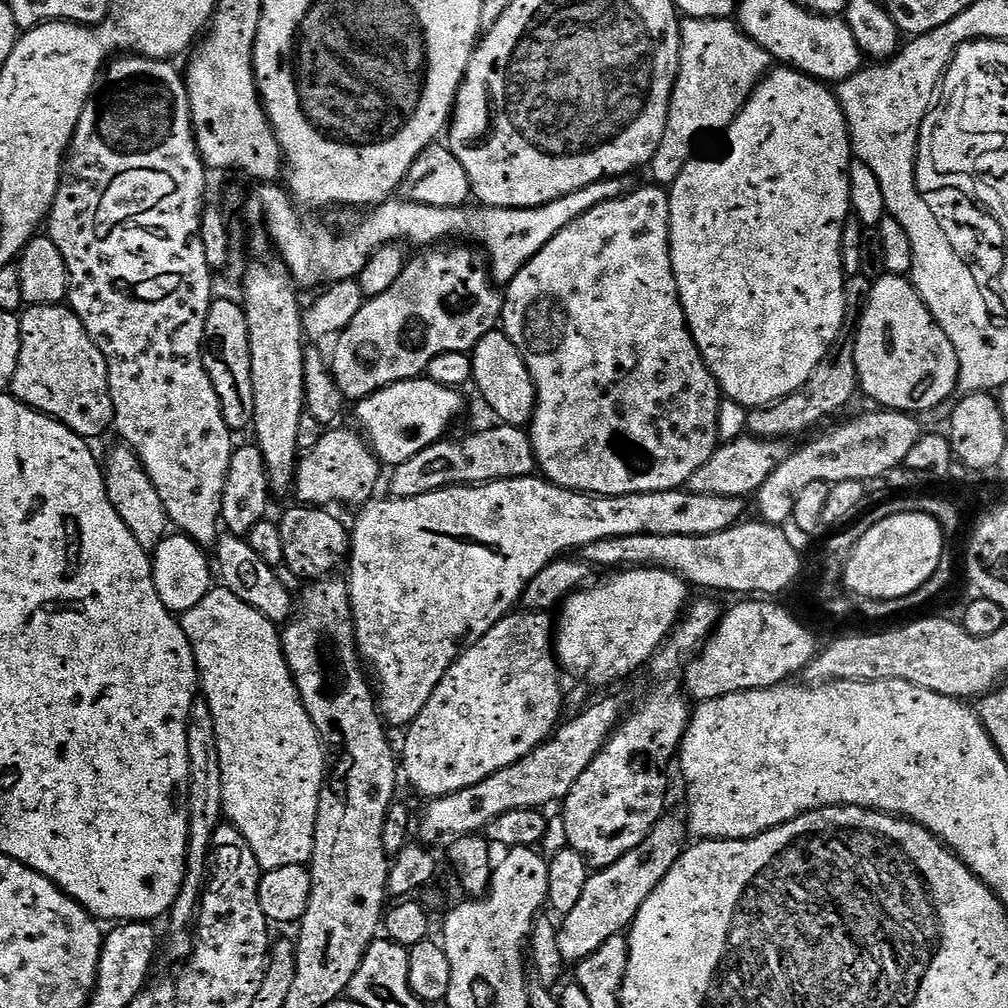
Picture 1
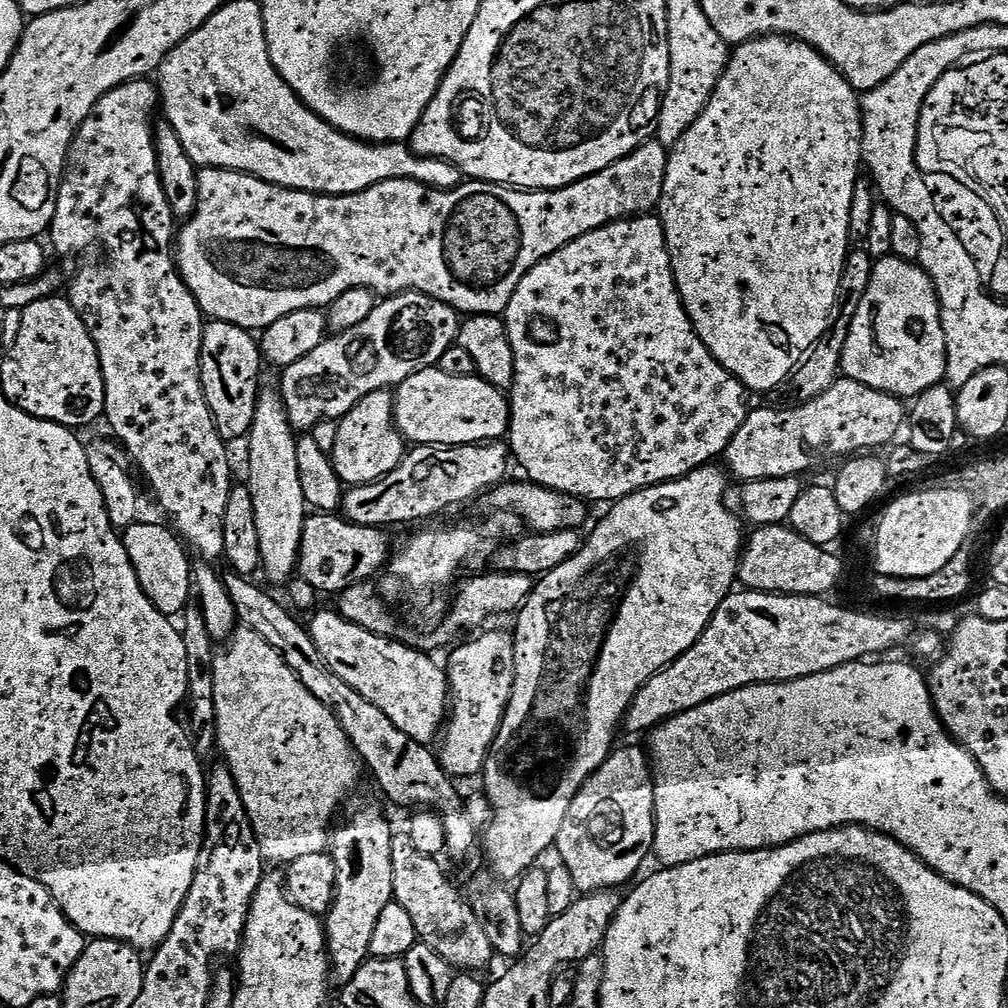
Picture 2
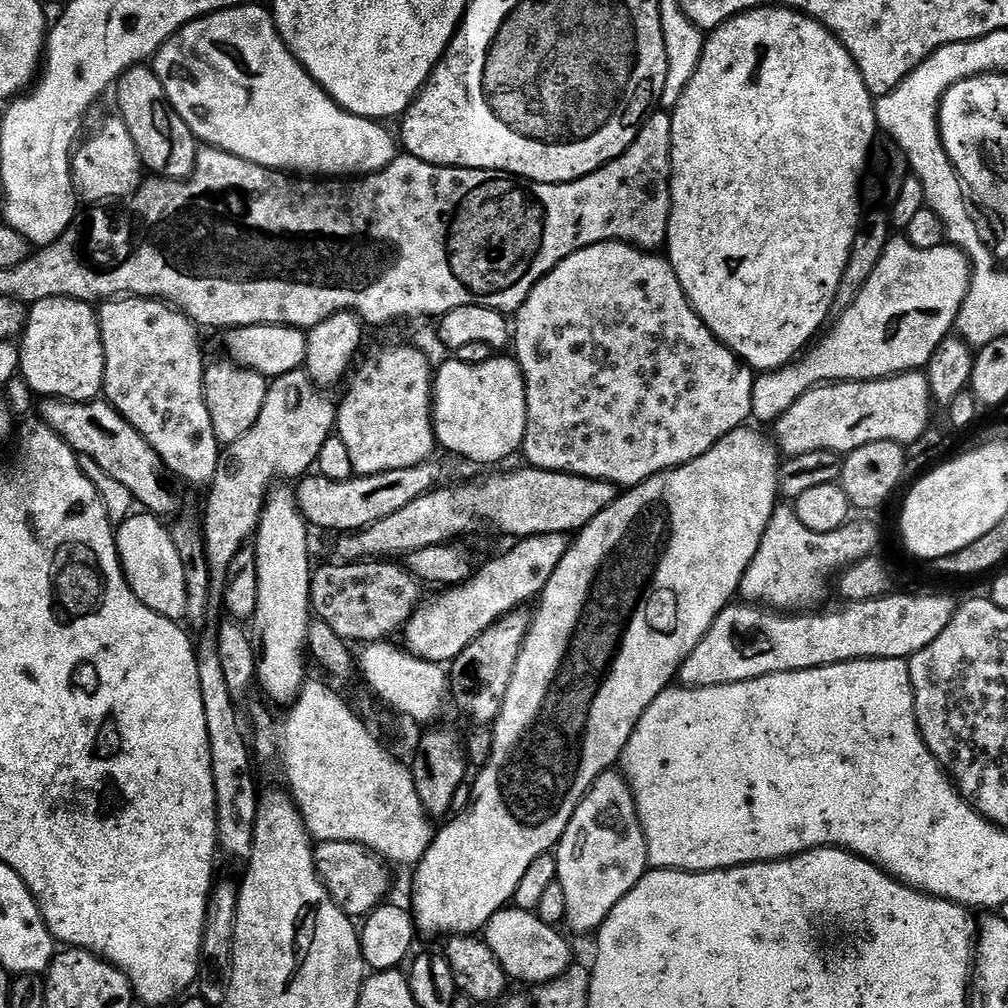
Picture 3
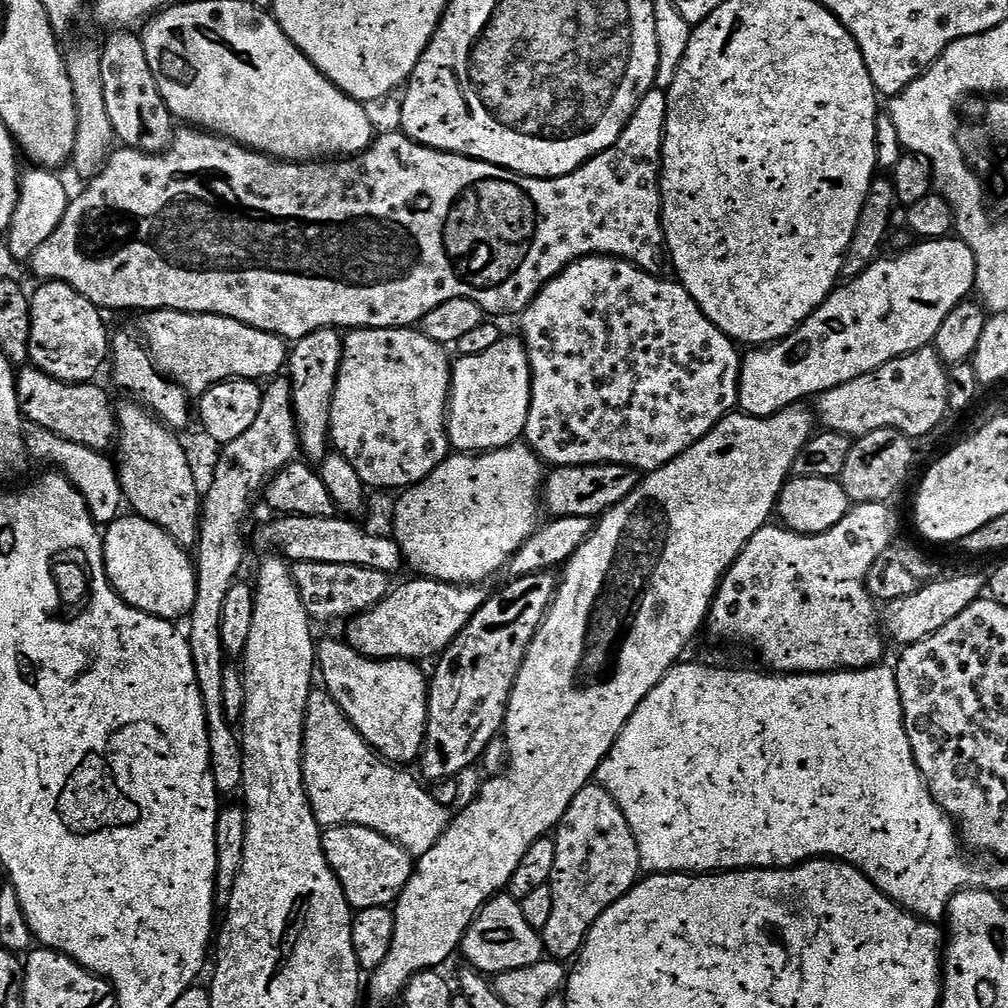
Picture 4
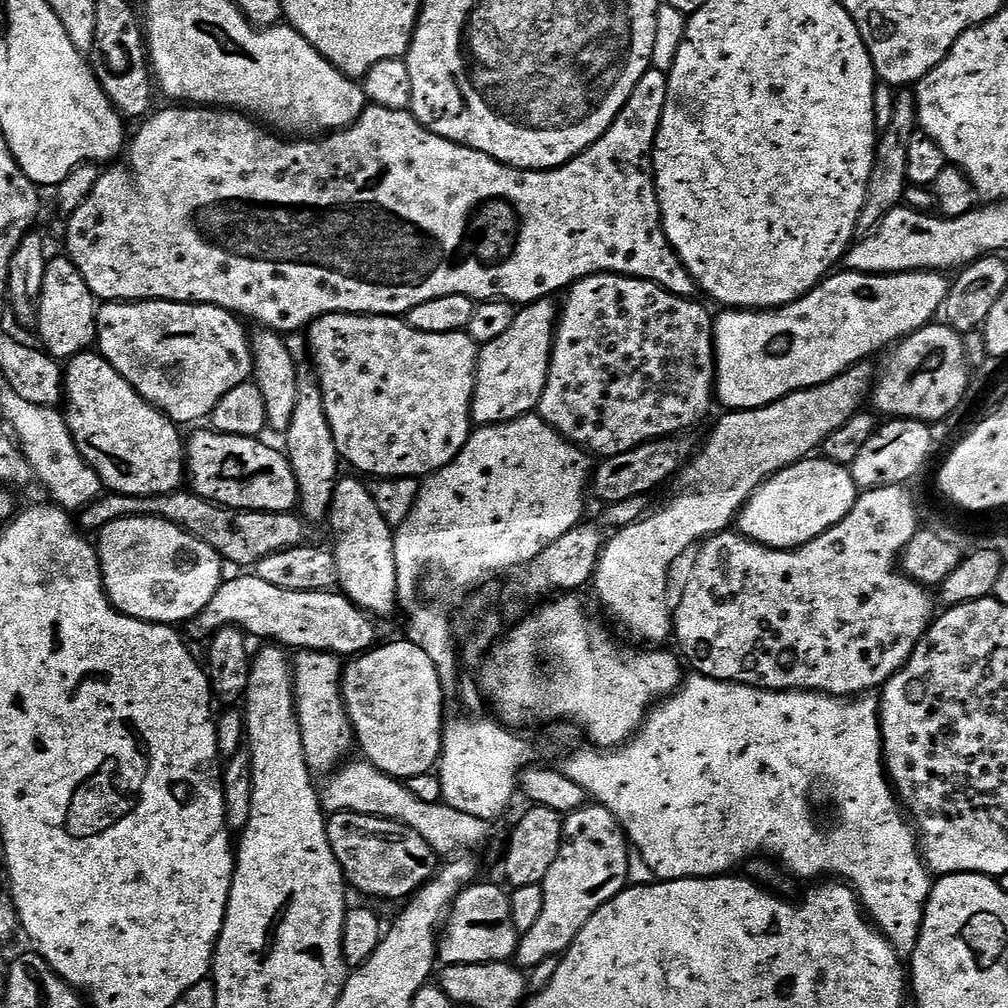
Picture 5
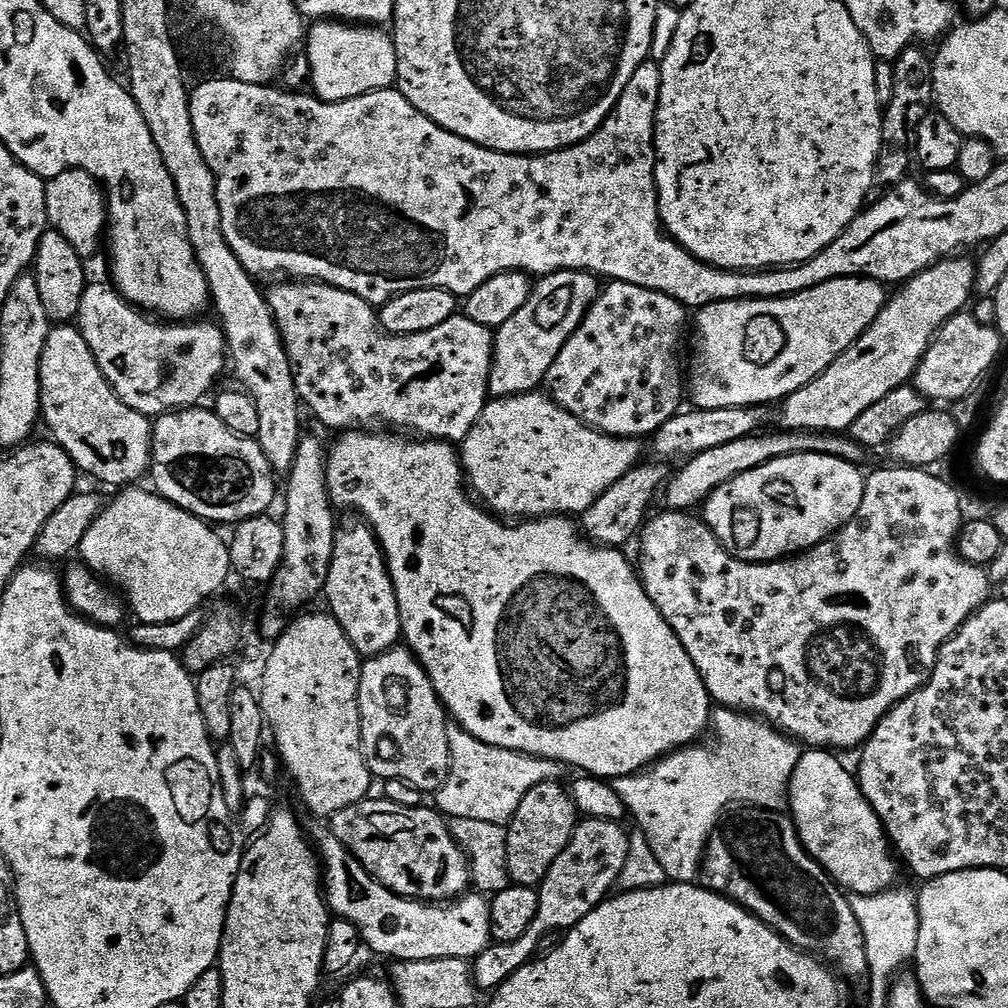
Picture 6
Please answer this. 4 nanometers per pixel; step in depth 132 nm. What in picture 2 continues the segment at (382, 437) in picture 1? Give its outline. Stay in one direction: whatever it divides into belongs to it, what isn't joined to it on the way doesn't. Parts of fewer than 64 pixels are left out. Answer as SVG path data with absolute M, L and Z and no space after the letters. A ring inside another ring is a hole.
M440 367L427 368L406 378L394 392L396 427L409 445L439 444L443 447L459 444L500 442L508 435L512 409L507 395L478 374L454 378Z

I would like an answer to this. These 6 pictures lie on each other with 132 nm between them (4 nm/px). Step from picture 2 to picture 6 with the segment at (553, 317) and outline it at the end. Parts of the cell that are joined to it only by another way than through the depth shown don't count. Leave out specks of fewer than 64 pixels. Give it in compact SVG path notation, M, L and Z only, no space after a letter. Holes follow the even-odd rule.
M621 280L605 283L600 295L596 297L595 302L590 306L590 310L584 316L584 321L578 326L578 330L574 330L574 334L566 342L566 346L562 346L558 358L554 358L554 366L550 366L546 381L547 395L551 396L558 406L562 406L567 412L574 414L574 418L578 418L583 424L590 426L594 430L603 432L605 436L618 436L621 438L651 437L671 416L675 416L677 412L681 411L680 399L685 399L686 396L686 380L682 375L682 368L680 372L679 356L680 331L684 328L684 315L686 315L684 305L666 294L655 292L642 286L627 284Z

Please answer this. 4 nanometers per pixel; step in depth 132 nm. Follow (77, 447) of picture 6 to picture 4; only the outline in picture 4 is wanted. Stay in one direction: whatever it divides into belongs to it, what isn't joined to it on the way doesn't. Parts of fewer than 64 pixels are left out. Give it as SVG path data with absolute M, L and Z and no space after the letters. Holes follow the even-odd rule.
M139 402L119 405L116 408L116 422L118 425L118 443L115 445L114 463L120 477L123 499L127 507L135 515L144 520L154 522L162 531L169 532L176 543L185 550L197 547L200 539L200 517L202 515L202 488L196 485L196 476L192 473L192 464L188 461L188 452L180 445L175 431L161 422L153 413L149 412Z

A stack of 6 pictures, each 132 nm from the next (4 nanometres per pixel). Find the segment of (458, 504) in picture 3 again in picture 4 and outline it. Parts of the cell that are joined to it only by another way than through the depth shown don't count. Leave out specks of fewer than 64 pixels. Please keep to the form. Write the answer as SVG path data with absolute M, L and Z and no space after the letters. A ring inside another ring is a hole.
M587 464L573 468L556 468L547 473L542 489L542 504L545 509L552 511L553 517L558 516L591 516L599 518L614 506L618 506L636 489L642 479L641 473L635 468L624 464Z

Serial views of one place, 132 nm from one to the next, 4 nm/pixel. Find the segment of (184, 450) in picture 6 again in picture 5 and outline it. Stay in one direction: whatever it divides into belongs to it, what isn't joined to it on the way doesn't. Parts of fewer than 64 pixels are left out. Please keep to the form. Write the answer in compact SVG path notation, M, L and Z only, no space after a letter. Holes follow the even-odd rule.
M215 430L196 432L186 440L186 480L191 491L227 508L255 512L292 512L300 495L287 455L260 438L231 436Z

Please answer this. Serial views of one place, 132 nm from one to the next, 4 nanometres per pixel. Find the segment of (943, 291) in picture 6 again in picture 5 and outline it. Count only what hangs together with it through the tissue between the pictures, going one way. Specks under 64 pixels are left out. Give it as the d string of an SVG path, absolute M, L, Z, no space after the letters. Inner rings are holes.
M868 362L855 364L853 368L830 382L805 388L802 392L791 392L789 396L783 396L765 408L725 411L725 416L717 422L716 429L709 434L708 445L701 452L699 449L679 473L680 485L677 486L676 493L669 498L668 505L657 512L656 509L649 511L644 519L607 537L596 567L594 589L596 588L596 596L600 599L601 606L608 608L613 622L625 624L629 634L636 640L645 640L648 643L645 645L663 645L660 643L667 636L669 639L674 632L674 592L672 596L671 590L668 589L672 567L709 536L729 531L743 512L744 505L764 481L799 460L809 459L815 453L812 451L815 448L817 451L827 436L834 434L834 430L838 430L851 416L855 416L865 407L874 387L872 366Z

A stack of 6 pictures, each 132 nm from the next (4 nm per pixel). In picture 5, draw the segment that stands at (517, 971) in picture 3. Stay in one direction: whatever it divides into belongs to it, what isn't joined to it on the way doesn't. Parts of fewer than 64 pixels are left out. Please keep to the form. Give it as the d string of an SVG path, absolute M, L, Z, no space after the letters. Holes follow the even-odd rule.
M473 882L460 889L448 919L442 925L438 936L438 960L446 964L481 964L502 960L511 961L516 954L516 945L520 943L521 933L510 918L509 893L503 892L496 884Z

